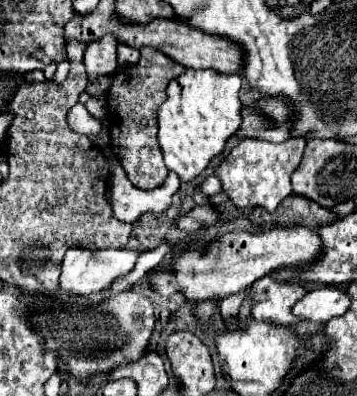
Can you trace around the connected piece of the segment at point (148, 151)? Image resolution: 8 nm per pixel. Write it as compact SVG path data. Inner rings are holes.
M141 49L141 61L133 69L123 69L113 73L113 85L109 89L111 109L111 149L125 169L129 181L137 189L155 189L159 187L169 169L165 169L161 147L157 143L157 109L165 101L165 87L183 71L183 65L171 61L167 55L157 53L155 49ZM155 119L155 121L153 121Z

